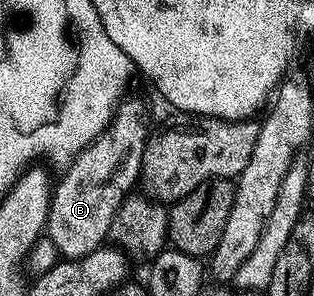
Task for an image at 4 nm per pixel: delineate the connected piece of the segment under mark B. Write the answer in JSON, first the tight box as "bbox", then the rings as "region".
{"bbox":[46,97,149,259],"region":[[[128,97],[117,103],[107,129],[67,164],[68,172],[58,179],[52,193],[46,228],[47,238],[54,241],[64,259],[81,259],[105,246],[114,213],[135,188],[136,178],[141,178],[140,166],[149,138],[148,111],[143,101]]]}

